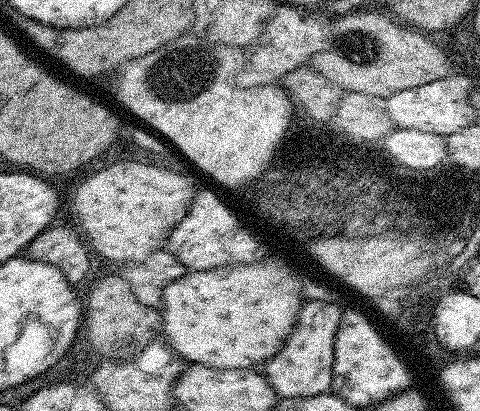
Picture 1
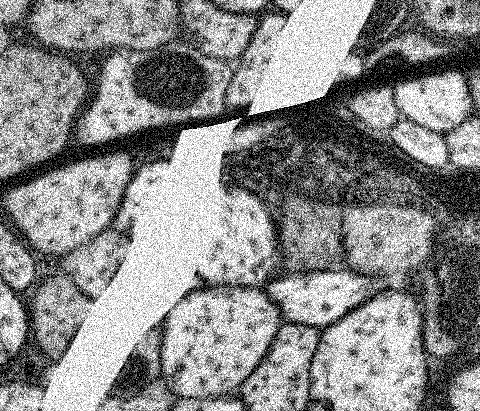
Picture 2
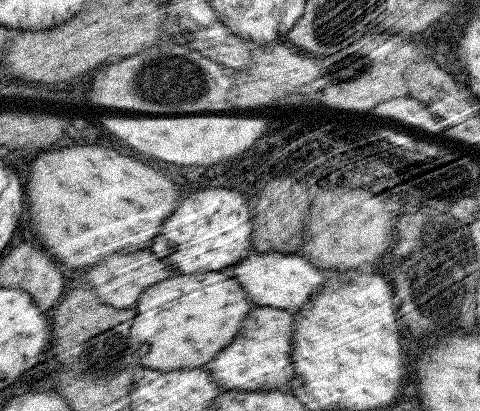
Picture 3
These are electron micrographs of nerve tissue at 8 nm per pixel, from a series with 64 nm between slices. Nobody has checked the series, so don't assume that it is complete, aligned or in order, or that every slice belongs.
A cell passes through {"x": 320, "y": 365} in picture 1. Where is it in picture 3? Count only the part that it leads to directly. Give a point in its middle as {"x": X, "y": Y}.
{"x": 256, "y": 359}

